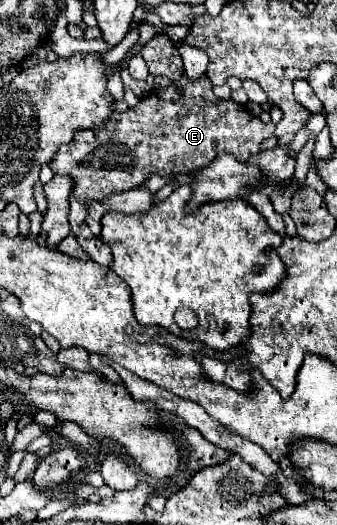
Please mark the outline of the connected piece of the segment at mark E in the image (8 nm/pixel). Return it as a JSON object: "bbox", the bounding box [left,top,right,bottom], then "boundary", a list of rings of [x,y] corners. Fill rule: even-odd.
{"bbox":[50,74,274,267],"boundary":[[[185,74],[181,79],[186,79],[186,85],[177,85],[179,84],[177,81],[172,81],[166,89],[155,90],[154,97],[142,97],[136,107],[132,107],[124,113],[114,113],[106,123],[96,125],[92,129],[76,131],[72,143],[62,145],[60,151],[56,153],[56,161],[52,161],[52,165],[50,165],[56,173],[74,177],[76,187],[70,197],[70,225],[72,225],[72,231],[82,231],[82,233],[74,233],[76,241],[90,255],[90,259],[94,259],[100,265],[110,267],[112,259],[110,259],[108,247],[102,243],[100,236],[92,235],[88,225],[84,223],[90,201],[98,201],[112,193],[122,193],[132,187],[138,187],[154,173],[158,173],[160,177],[172,177],[176,173],[190,173],[192,169],[200,169],[200,167],[208,165],[218,153],[230,153],[238,161],[248,161],[252,155],[260,153],[262,141],[274,134],[274,123],[262,123],[260,119],[258,119],[258,123],[252,123],[254,117],[246,107],[238,105],[231,98],[220,101],[213,93],[213,84],[206,74],[194,81],[191,81]]]}

